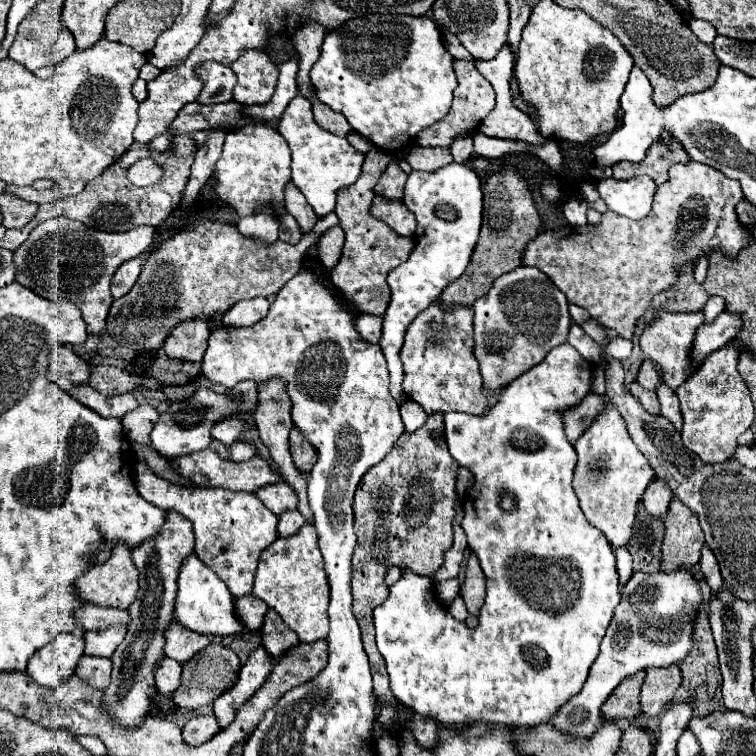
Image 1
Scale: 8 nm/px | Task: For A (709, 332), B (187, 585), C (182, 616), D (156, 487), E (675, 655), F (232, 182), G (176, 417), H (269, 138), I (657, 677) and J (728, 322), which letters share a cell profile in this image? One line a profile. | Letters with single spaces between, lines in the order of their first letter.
A J
B C
D
E
F H
G
I

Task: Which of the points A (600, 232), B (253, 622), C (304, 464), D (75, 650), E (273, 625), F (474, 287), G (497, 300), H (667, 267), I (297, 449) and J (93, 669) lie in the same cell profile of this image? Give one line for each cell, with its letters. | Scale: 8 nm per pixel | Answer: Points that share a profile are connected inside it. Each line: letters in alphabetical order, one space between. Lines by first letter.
A H
B
C I
D
E
F
G
J

